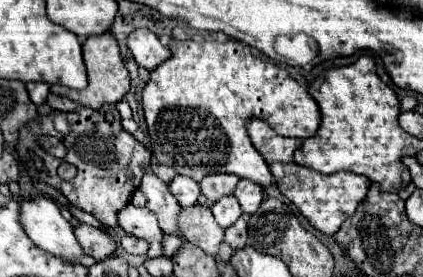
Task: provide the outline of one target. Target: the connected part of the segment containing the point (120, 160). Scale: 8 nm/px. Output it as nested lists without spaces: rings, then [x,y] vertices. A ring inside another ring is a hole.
[[[79,105],[73,113],[67,113],[67,121],[71,127],[69,135],[63,137],[67,155],[63,159],[55,159],[49,153],[37,149],[37,155],[43,161],[43,171],[35,171],[29,161],[29,175],[35,179],[45,179],[45,183],[53,183],[69,199],[71,205],[91,213],[105,227],[115,227],[117,213],[131,201],[131,195],[139,187],[139,179],[143,177],[143,167],[149,167],[151,163],[151,151],[145,149],[131,133],[121,127],[121,117],[115,105],[105,105],[99,111]],[[107,111],[115,115],[113,123],[105,121]],[[63,161],[73,163],[77,167],[75,179],[63,181],[57,177],[57,167]]]

